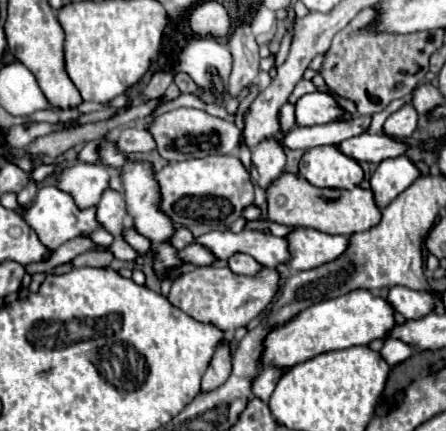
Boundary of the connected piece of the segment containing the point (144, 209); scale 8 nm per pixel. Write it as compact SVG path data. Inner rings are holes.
M102 141L98 145L98 159L106 165L112 167L120 173L122 177L122 185L124 185L124 197L126 197L126 207L128 207L128 215L132 217L134 229L150 239L150 251L152 251L152 267L154 273L160 281L168 279L172 275L172 269L178 269L184 265L184 261L178 257L178 249L170 243L172 235L174 235L174 223L172 219L160 211L160 203L162 203L162 193L160 193L160 185L154 177L154 167L150 161L130 161L116 145L116 141Z

